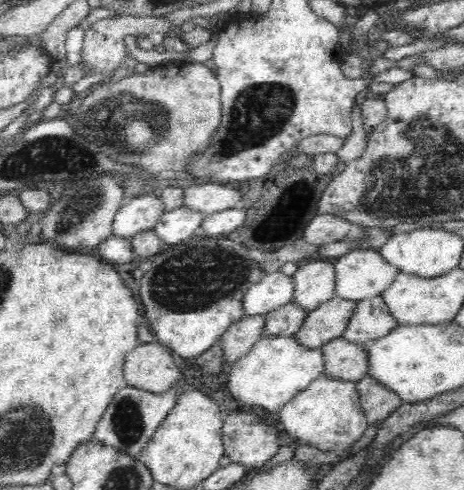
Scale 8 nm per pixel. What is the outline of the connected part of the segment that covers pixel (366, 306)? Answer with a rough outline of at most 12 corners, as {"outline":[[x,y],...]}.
{"outline":[[381,295],[357,303],[344,340],[366,345],[399,326]]}

